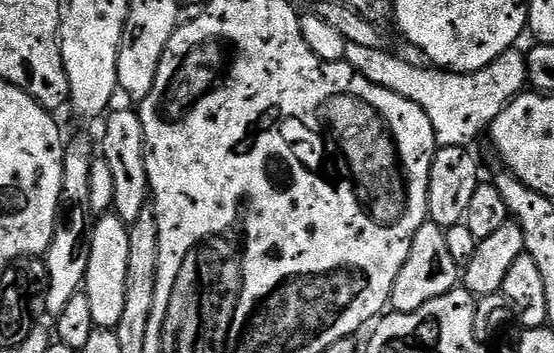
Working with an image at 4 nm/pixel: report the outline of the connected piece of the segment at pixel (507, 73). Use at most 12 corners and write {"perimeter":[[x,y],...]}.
{"perimeter":[[355,44],[349,63],[428,114],[438,148],[471,147],[528,84],[526,56],[479,71],[414,66]]}

